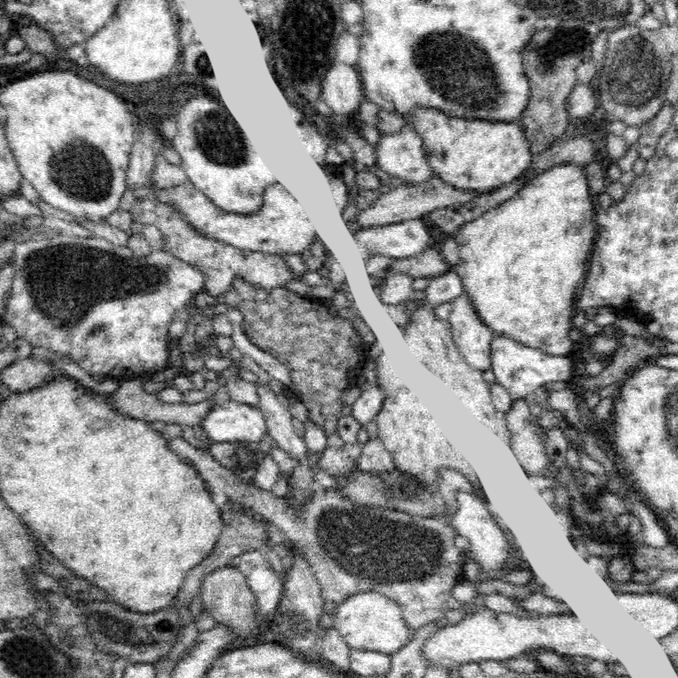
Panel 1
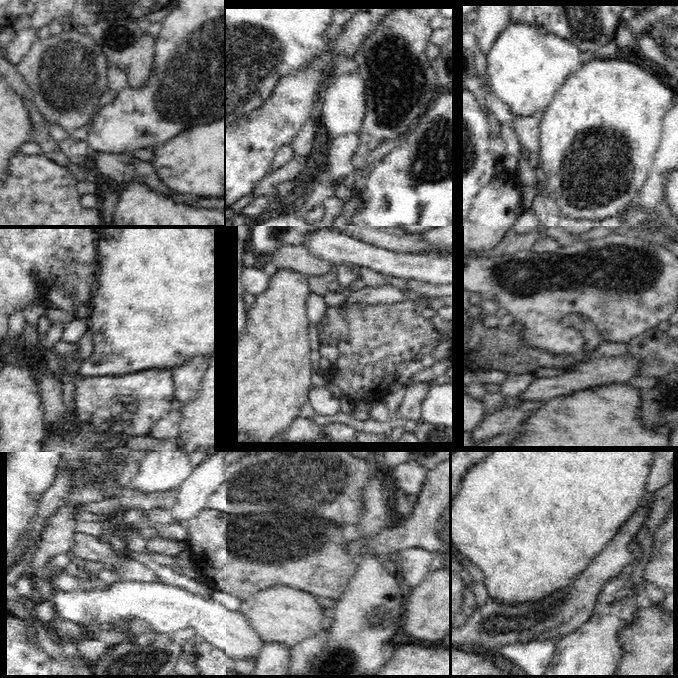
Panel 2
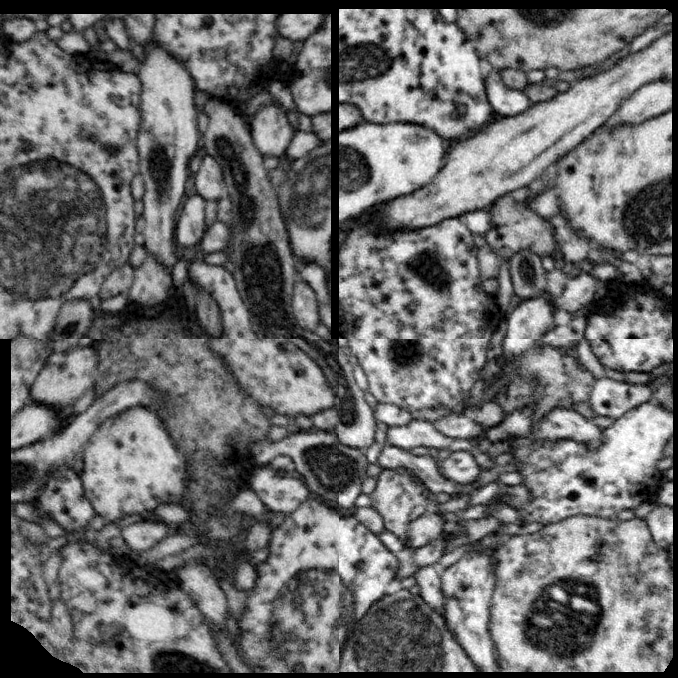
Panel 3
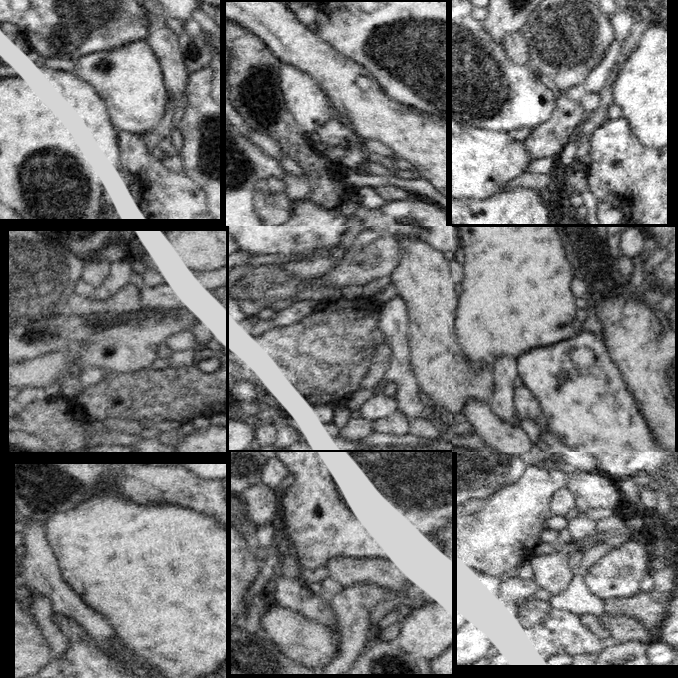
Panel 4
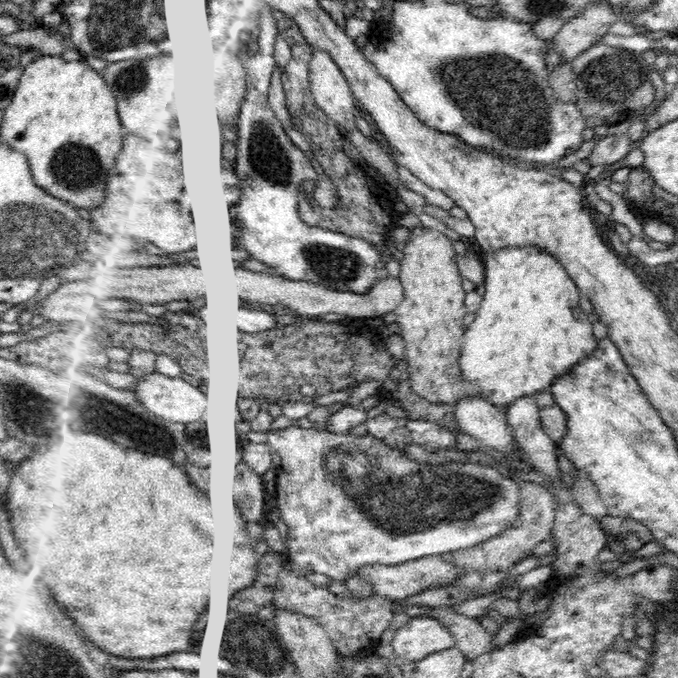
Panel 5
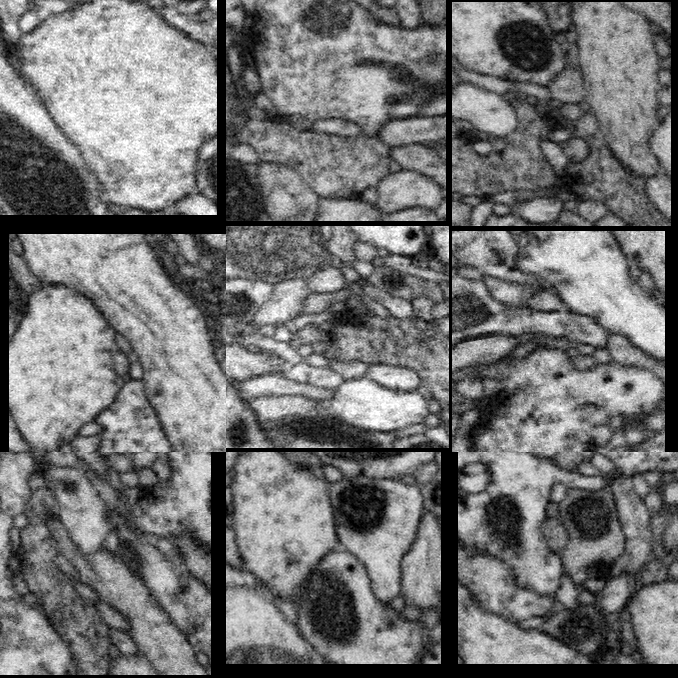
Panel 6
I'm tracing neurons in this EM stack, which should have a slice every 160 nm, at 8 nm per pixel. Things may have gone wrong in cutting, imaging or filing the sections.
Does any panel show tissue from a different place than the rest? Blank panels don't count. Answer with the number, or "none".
3

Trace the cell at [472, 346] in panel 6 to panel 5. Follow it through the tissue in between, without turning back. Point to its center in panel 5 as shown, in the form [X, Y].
[410, 579]

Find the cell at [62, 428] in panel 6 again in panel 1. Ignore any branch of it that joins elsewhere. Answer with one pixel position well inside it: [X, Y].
[524, 262]

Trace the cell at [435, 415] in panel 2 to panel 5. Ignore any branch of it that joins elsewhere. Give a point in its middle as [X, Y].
[173, 400]

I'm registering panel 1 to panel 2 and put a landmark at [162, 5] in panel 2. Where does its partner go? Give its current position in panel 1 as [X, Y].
[535, 9]

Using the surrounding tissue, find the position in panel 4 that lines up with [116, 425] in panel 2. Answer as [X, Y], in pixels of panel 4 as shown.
[553, 385]

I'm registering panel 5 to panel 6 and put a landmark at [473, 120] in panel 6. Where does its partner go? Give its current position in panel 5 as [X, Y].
[272, 340]

